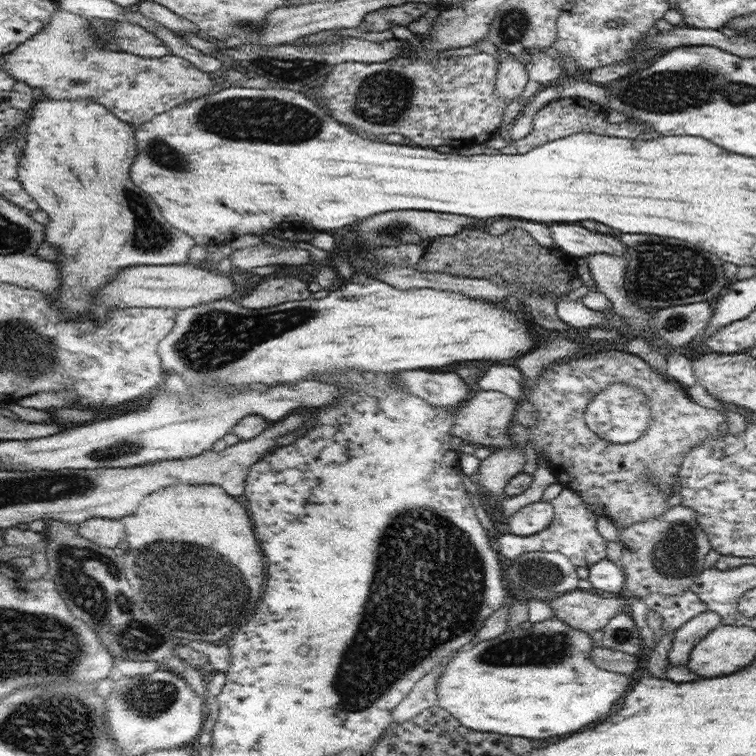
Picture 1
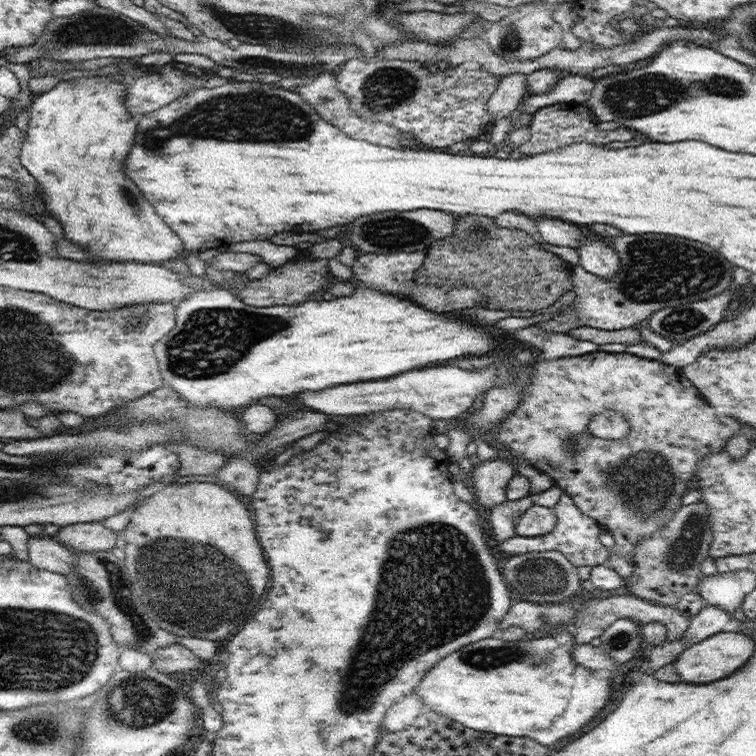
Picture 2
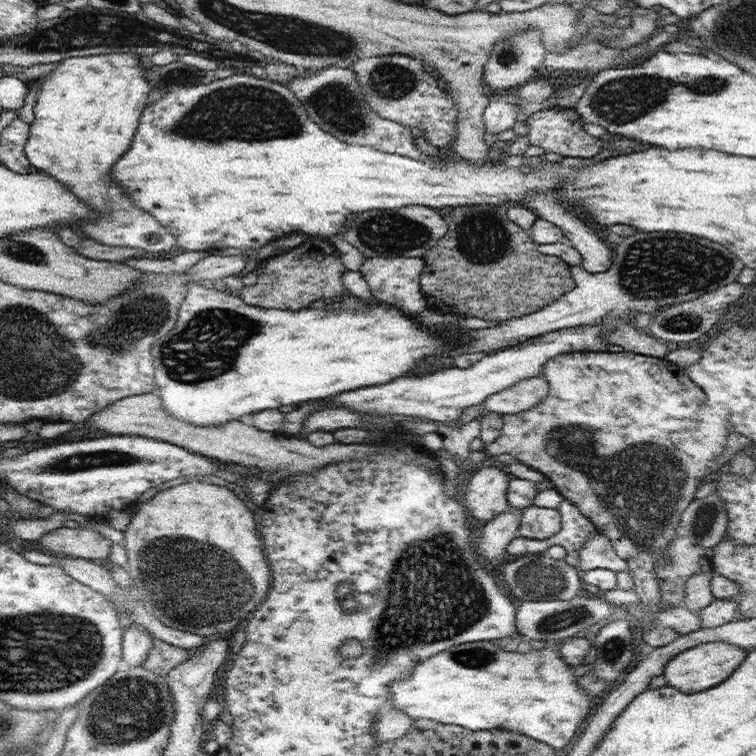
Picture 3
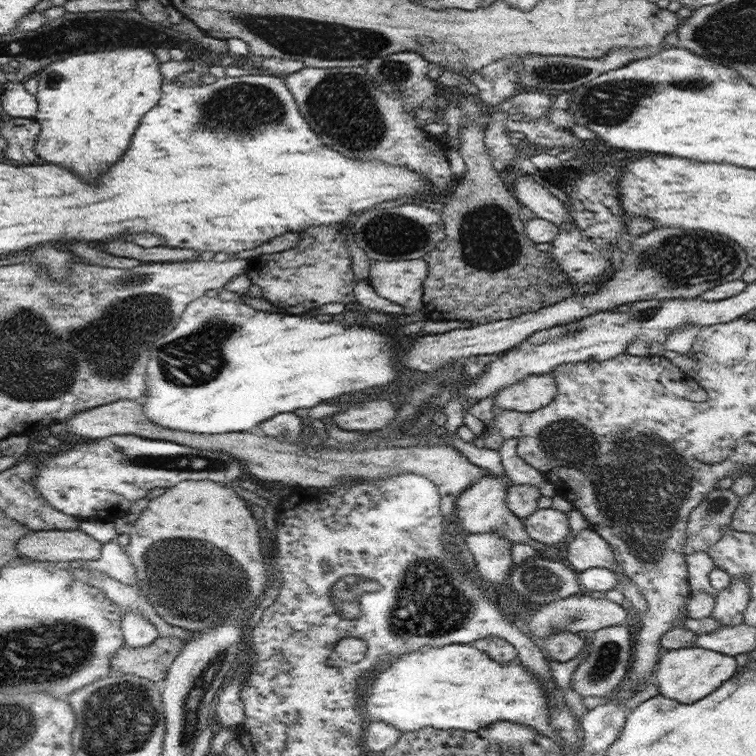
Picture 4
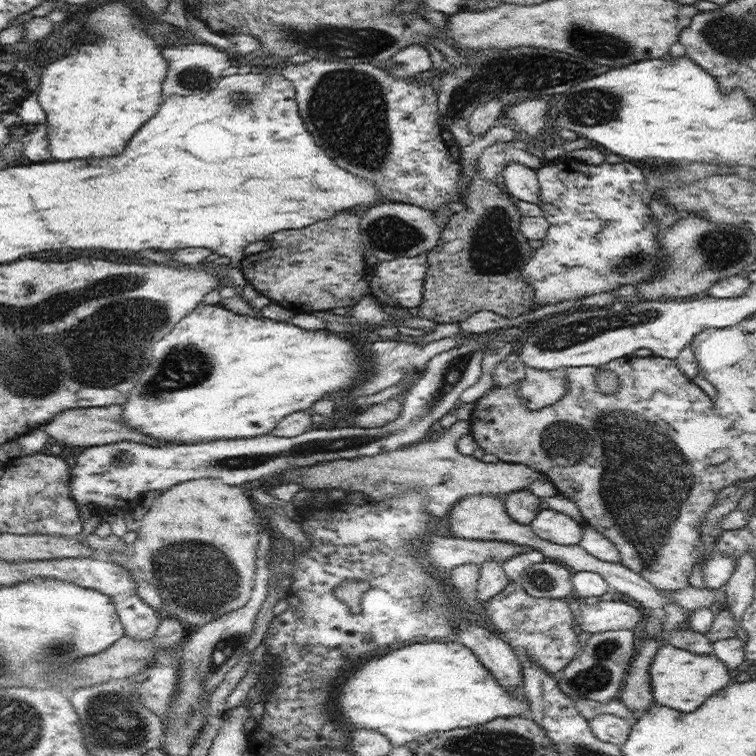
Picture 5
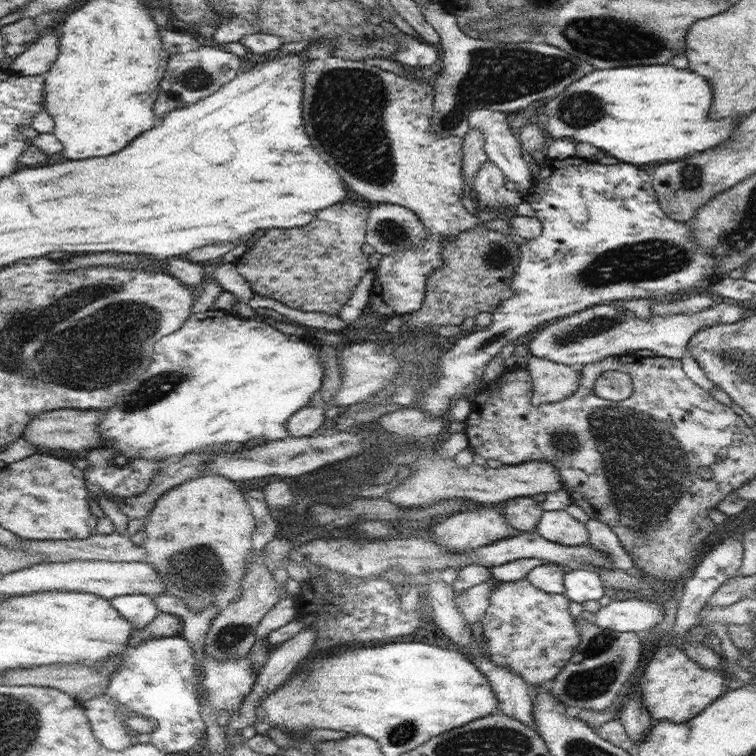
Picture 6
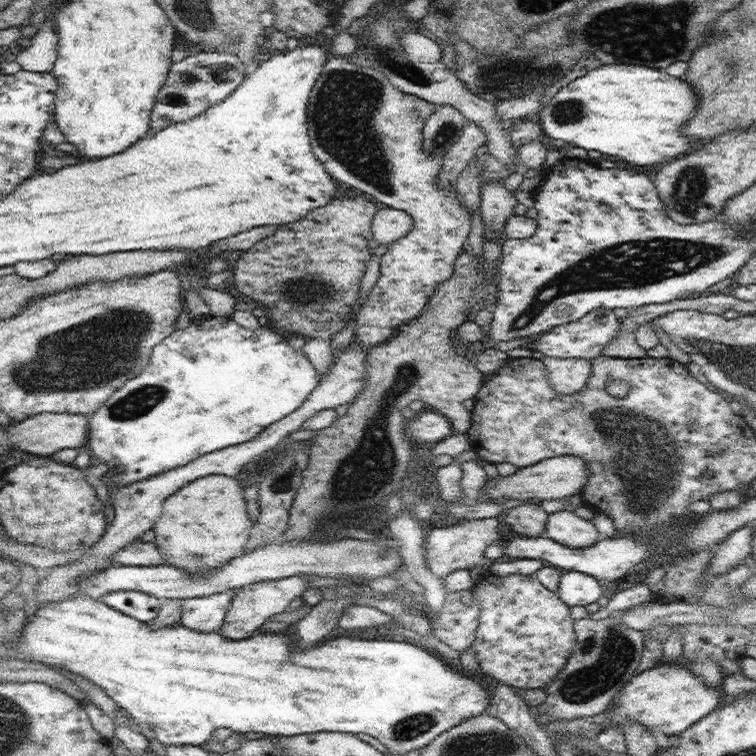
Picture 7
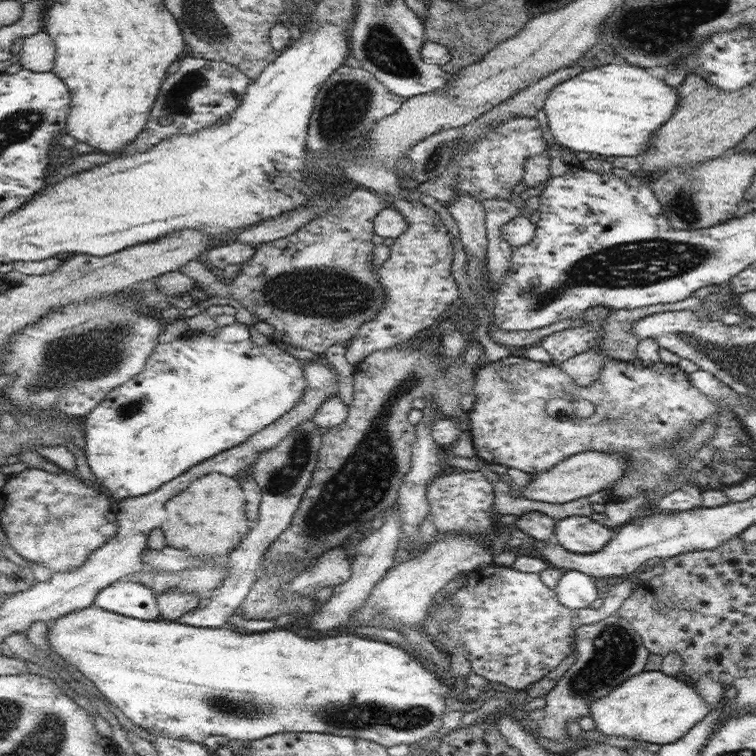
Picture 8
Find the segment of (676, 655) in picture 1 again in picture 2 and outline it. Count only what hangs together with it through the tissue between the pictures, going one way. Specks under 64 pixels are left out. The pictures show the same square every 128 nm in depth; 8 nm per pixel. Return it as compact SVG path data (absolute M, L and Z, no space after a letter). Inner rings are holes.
M706 605L702 607L702 611L691 618L688 630L683 634L687 648L706 640L709 636L716 634L722 630L732 627L731 616L720 607L714 605Z

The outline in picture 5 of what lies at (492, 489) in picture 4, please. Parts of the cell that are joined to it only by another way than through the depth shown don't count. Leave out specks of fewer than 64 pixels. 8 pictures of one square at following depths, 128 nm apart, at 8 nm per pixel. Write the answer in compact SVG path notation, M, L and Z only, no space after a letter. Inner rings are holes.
M475 494L459 500L450 509L450 531L455 537L474 540L504 541L516 543L524 547L530 547L540 551L545 557L561 562L573 572L588 570L600 574L607 580L612 591L617 595L628 595L640 602L641 608L660 611L669 599L661 593L651 582L648 582L641 574L630 570L627 566L618 562L606 562L588 554L580 545L556 544L533 533L529 525L516 522L505 509L503 498L493 494Z

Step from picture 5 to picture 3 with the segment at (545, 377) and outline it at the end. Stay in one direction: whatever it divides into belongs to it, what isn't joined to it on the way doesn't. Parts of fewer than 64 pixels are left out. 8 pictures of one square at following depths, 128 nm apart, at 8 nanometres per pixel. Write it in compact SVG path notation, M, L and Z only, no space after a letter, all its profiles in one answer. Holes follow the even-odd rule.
M541 376L513 384L500 393L491 395L481 405L483 410L496 414L518 414L541 403L550 393L549 382Z

